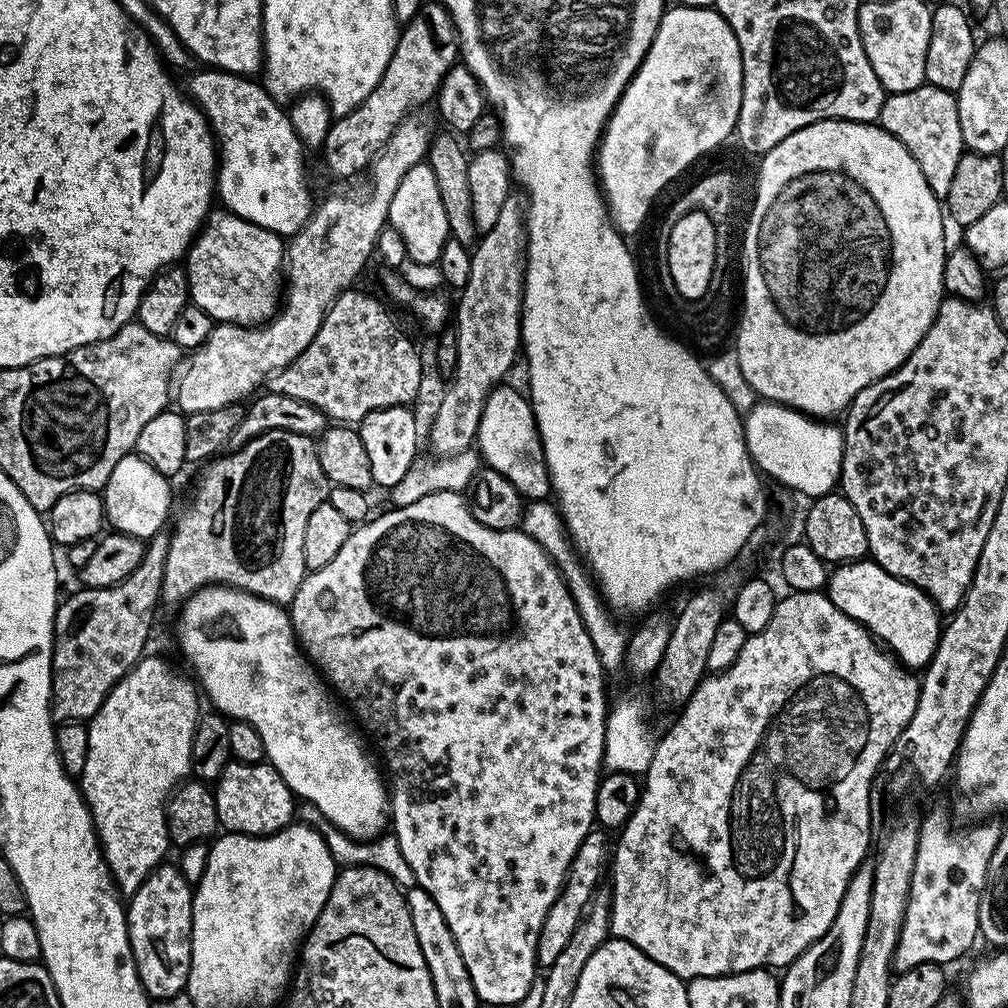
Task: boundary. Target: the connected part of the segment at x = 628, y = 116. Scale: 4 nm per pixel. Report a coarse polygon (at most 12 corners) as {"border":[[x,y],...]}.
{"border":[[669,7],[594,157],[617,232],[736,131],[742,54]]}

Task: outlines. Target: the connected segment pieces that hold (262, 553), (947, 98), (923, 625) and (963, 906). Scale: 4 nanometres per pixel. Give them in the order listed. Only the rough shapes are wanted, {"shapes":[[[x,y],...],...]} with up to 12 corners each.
{"shapes":[[[281,428],[213,459],[170,532],[161,601],[291,605],[330,491]],[[885,95],[878,124],[948,197],[966,151],[955,95]],[[865,558],[826,594],[903,667],[923,670],[942,616],[918,586]],[[921,819],[894,961],[948,966],[980,936],[1001,825]]]}

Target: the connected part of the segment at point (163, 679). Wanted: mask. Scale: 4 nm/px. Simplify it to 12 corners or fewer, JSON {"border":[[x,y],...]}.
{"border":[[145,654],[87,721],[78,787],[128,898],[170,849],[197,685]]}

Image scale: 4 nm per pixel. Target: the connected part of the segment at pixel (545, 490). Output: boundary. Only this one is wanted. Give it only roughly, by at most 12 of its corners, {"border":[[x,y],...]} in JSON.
{"border":[[497,385],[476,431],[483,463],[523,499],[552,491],[531,401]]}

